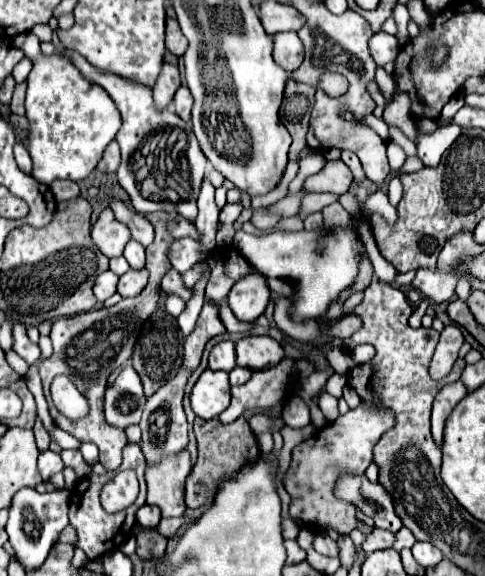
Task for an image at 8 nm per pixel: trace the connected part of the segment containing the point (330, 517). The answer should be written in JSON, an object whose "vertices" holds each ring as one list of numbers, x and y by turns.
{"vertices":[[364,404,356,410,350,410,344,416,338,416,336,422,324,426,314,436,304,440,292,450,292,462,284,476,284,488,290,494,290,516,302,520,308,528,316,532,336,530,338,534,350,534,358,528,356,508,352,504,344,504,334,498,332,490,336,484,336,476,342,470,362,474,372,462,372,448,376,440,394,424,388,412,368,412]]}

